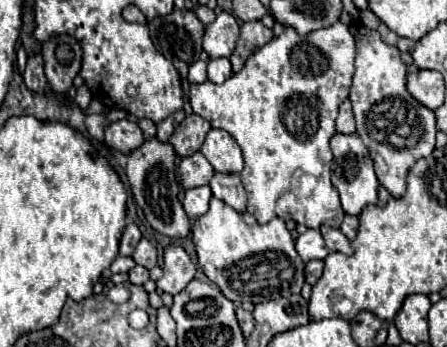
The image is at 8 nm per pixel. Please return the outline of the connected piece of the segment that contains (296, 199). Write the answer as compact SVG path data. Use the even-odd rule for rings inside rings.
M343 22L313 30L307 36L301 36L295 28L285 26L281 36L255 50L247 58L243 70L233 74L225 84L213 84L209 80L203 84L191 84L189 96L193 112L205 118L213 128L229 132L243 150L245 168L241 172L241 182L247 192L247 212L253 214L261 224L267 224L273 216L277 216L307 228L341 226L345 212L331 184L333 152L329 148L329 140L335 134L339 104L349 96L353 60L353 36Z

